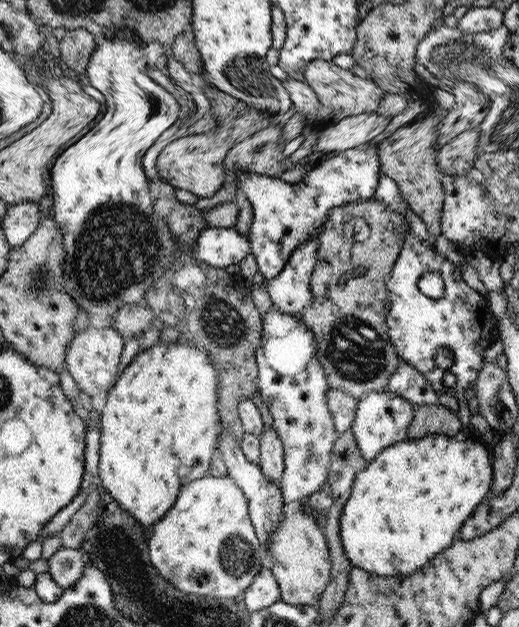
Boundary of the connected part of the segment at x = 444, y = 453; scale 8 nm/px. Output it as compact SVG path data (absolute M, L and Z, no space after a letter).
M469 433L464 441L457 441L457 437L463 438L462 434L455 437L427 434L422 439L395 443L356 475L340 518L341 544L353 565L385 577L412 574L435 554L451 546L453 537L457 537L461 527L472 518L475 507L489 493L493 481L494 455L485 443L486 438L475 433Z

